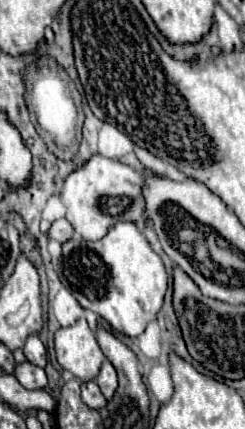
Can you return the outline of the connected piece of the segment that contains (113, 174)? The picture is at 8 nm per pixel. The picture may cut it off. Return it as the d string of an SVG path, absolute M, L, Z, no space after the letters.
M92 156L84 164L76 166L60 188L60 200L66 206L66 220L72 224L84 240L100 240L106 236L110 224L144 218L142 212L142 174L134 168L104 156Z

